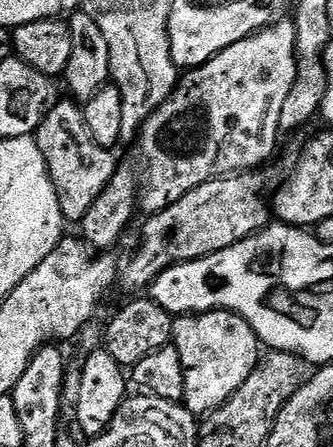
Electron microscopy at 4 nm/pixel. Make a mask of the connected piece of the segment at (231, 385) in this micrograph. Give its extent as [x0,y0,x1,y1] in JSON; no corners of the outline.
[171,310,263,418]

